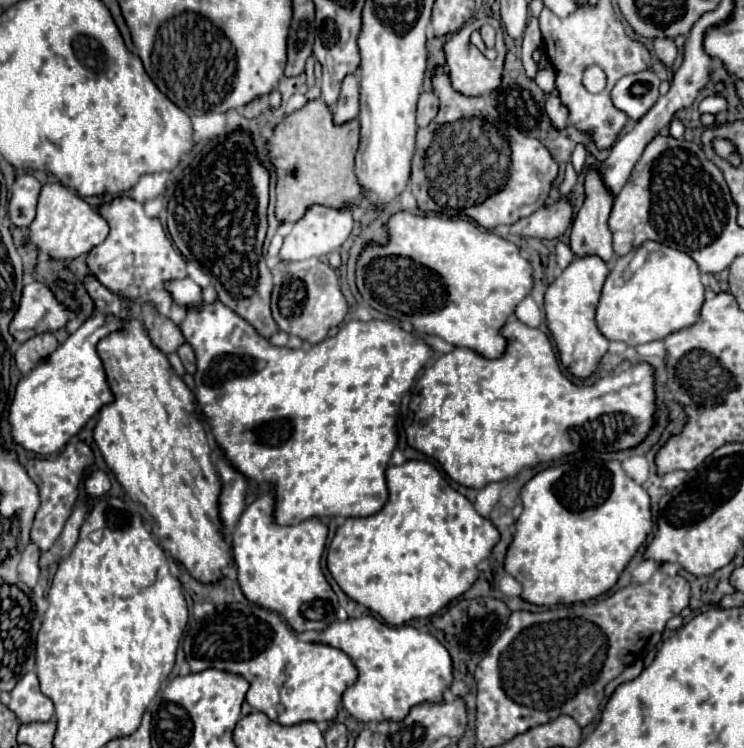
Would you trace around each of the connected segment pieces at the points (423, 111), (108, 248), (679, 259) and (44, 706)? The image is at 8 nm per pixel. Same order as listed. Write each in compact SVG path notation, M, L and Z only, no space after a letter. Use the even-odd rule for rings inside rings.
M423 92L419 96L419 106L417 106L417 126L427 126L435 116L437 116L439 100L435 92Z
M129 196L111 200L109 204L99 208L99 214L103 214L103 218L109 222L111 232L105 238L105 242L95 246L87 256L87 264L89 264L91 272L109 290L113 290L137 304L153 302L155 308L163 316L171 318L175 324L181 324L181 320L187 314L187 308L177 304L171 298L165 284L171 280L185 278L187 262L181 256L181 252L177 248L173 248L171 240L165 236L161 222L157 218L149 218L143 212L143 204L139 204L137 200L133 200Z
M643 242L613 264L597 304L597 326L607 340L639 346L693 326L701 306L703 284L695 260L659 242Z
M35 672L25 674L17 682L15 690L11 690L9 710L15 712L15 716L19 718L19 724L49 722L53 718L53 702L41 694Z

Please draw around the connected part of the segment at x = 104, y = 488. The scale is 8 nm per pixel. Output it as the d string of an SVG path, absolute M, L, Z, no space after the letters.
M93 470L85 480L85 494L89 494L89 498L95 498L95 494L107 494L109 488L109 476L103 470Z

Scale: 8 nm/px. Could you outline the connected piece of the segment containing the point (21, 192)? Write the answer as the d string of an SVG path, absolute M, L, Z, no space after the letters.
M29 174L17 176L11 190L9 206L7 206L7 218L15 228L21 228L21 230L29 228L37 212L39 192L41 192L41 184L37 178Z

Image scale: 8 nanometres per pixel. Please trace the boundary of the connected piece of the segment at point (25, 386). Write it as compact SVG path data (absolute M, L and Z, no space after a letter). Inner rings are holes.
M93 312L93 316L83 322L75 334L71 334L53 354L17 382L7 418L15 444L37 456L49 456L61 450L69 438L75 436L93 414L97 414L97 410L113 400L95 346L107 334L119 330L121 324L123 320L115 316Z

